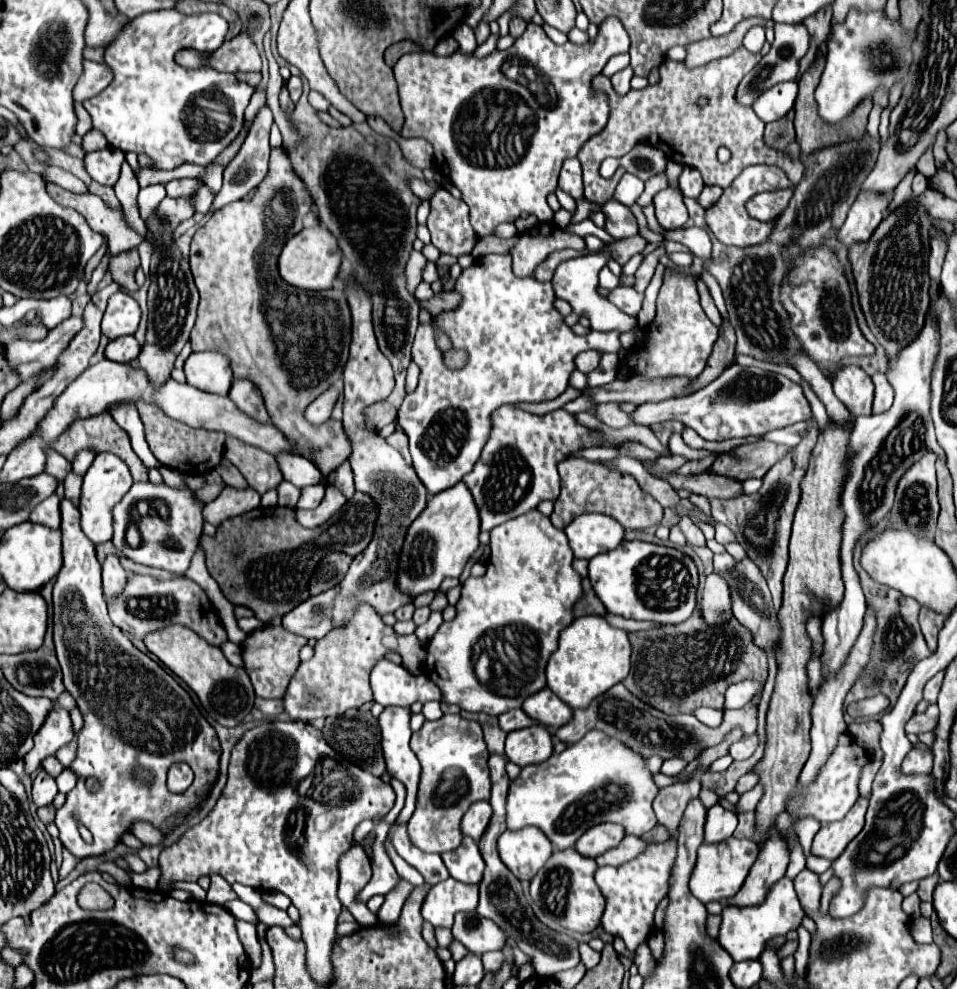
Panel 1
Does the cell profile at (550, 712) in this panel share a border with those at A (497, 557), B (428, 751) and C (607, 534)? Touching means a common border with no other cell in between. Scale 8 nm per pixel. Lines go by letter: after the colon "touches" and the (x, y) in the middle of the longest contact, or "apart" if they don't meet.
A: touches (531, 694)
B: apart
C: apart

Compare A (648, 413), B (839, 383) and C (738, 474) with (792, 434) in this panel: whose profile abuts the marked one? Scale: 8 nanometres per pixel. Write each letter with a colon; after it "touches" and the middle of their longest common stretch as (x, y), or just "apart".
A: touches (781, 428)
B: apart
C: touches (775, 443)

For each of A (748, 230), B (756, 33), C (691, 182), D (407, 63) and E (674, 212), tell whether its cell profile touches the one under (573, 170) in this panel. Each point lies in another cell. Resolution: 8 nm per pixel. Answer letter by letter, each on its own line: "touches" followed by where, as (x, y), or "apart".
A: apart
B: apart
C: apart
D: touches (561, 168)
E: apart

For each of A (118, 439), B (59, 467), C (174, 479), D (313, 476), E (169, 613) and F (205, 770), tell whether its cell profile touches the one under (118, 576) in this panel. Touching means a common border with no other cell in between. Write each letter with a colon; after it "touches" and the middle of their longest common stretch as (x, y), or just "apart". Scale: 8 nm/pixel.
A: apart
B: apart
C: apart
D: apart
E: touches (120, 589)
F: touches (101, 582)

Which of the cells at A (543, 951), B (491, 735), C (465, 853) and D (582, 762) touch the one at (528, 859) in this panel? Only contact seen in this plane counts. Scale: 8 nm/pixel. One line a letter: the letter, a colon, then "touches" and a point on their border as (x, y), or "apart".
A: touches (502, 860)
B: apart
C: apart
D: touches (536, 828)

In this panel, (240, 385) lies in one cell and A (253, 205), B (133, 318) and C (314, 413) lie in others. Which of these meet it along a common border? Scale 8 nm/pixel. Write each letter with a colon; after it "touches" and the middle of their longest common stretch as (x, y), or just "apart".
A: touches (259, 391)
B: apart
C: apart

